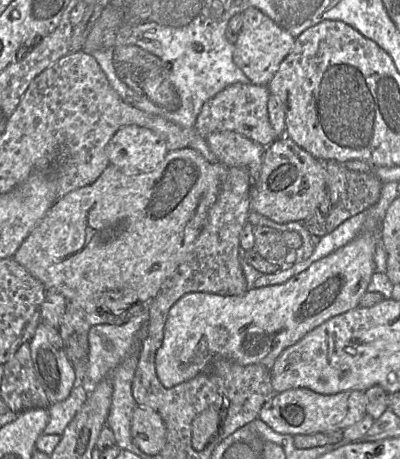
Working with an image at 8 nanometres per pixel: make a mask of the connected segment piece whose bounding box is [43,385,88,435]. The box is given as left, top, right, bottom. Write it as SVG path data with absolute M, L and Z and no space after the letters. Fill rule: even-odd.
M75 385L65 400L51 404L48 407L49 421L43 434L62 435L65 428L84 405L87 396L88 392L82 385Z

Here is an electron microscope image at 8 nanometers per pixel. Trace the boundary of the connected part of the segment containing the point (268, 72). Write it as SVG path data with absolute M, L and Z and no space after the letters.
M249 7L242 13L242 27L234 43L233 61L254 85L267 85L283 59L293 49L295 38L261 10Z

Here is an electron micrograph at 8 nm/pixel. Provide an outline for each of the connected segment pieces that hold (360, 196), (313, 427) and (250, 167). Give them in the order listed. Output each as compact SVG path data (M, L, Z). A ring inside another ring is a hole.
M327 160L322 164L326 170L325 196L314 213L303 221L308 232L318 237L331 233L347 219L374 205L380 197L383 186L372 172L354 171L335 160Z
M292 388L275 393L262 407L258 418L280 434L313 434L344 430L366 415L364 391L351 390L336 394L319 394L307 388Z
M221 131L206 137L216 160L225 167L244 167L249 171L252 188L257 181L265 147L233 131Z

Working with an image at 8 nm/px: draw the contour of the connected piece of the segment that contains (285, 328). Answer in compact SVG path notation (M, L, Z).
M371 220L355 239L282 284L252 287L243 295L237 296L221 296L209 292L184 295L168 312L162 344L155 355L159 381L165 388L173 388L204 372L217 358L229 359L241 365L261 364L270 367L284 349L295 344L309 331L334 316L358 307L375 273L374 254L377 242L378 226Z

